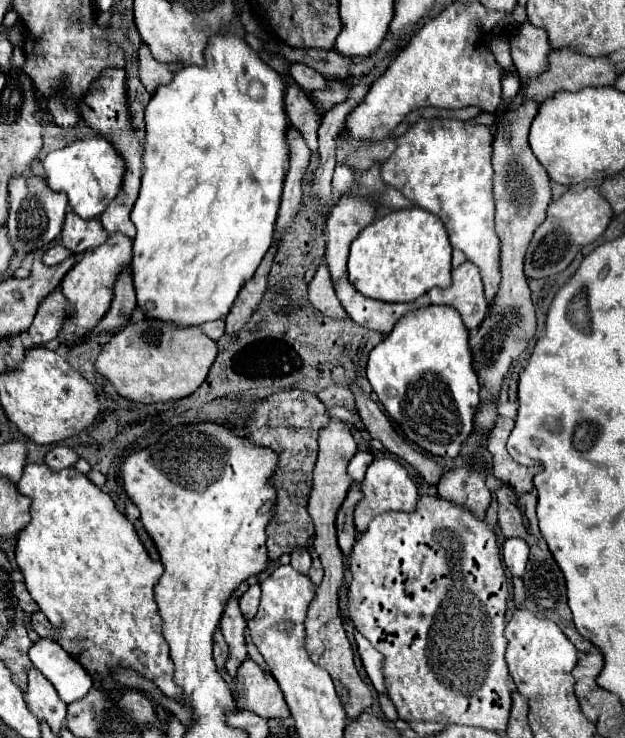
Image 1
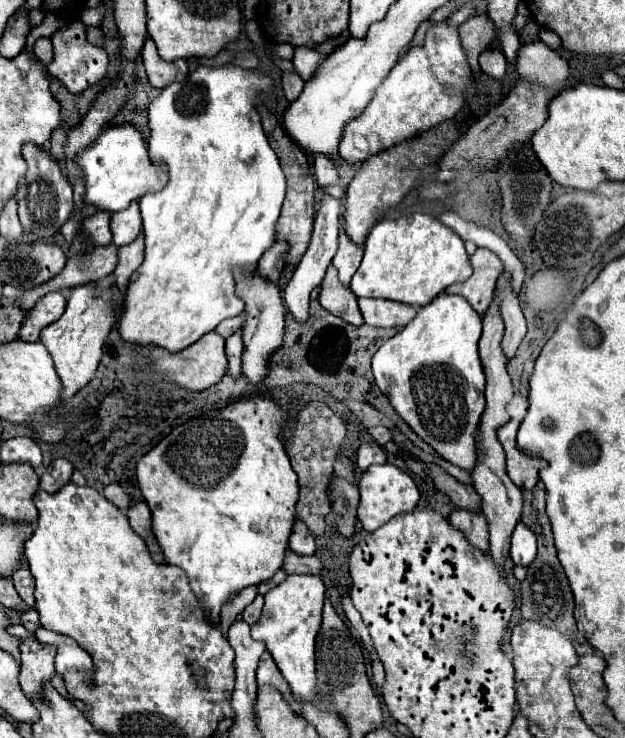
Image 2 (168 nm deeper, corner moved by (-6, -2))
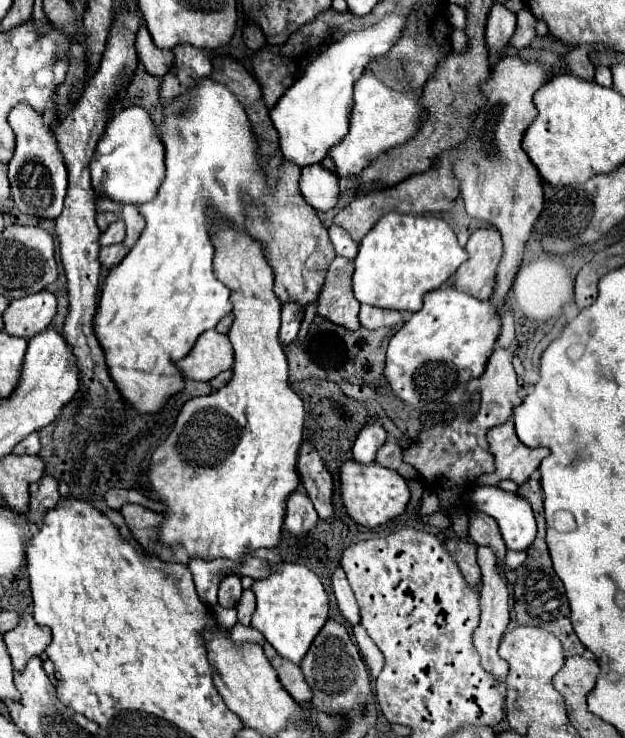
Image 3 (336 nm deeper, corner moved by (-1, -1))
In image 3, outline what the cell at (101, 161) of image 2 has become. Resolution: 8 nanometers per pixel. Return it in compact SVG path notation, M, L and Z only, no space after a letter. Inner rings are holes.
M131 106L113 114L91 160L91 184L95 192L121 204L143 204L153 200L163 178L165 148L149 112L141 106Z

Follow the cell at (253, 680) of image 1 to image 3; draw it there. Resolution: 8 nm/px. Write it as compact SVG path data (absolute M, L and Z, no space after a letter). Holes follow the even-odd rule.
M269 642L263 644L263 650L265 650L265 656L269 656L271 666L277 670L283 688L293 696L293 700L295 700L297 704L309 702L309 700L311 700L311 688L307 686L301 668L295 666L293 662L289 662L289 660L277 656L275 648L273 648Z

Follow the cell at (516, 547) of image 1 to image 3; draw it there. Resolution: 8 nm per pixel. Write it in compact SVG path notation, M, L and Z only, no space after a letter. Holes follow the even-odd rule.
M477 486L473 488L471 502L477 510L497 520L507 550L527 550L531 546L537 526L525 498L497 486Z

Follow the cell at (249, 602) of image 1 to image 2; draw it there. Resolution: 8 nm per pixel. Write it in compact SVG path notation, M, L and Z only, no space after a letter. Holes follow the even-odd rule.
M256 595L256 599L242 611L242 619L252 625L260 619L260 613L262 613L262 607L264 607L264 597L262 595Z

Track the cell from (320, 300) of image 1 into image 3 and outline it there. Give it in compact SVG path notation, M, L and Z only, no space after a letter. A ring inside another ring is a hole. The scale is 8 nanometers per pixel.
M337 256L327 270L327 278L317 302L317 312L325 320L333 324L341 324L343 328L349 330L361 328L357 320L359 302L353 296L353 288L351 288L353 270L355 270L353 260L343 260L343 256Z

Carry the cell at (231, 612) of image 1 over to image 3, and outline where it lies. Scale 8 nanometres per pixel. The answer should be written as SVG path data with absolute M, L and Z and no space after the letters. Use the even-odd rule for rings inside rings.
M235 624L233 626L233 632L231 632L231 638L235 640L235 642L261 642L263 640L263 636L261 636L261 632L257 632L255 628L251 628L251 626L243 626L243 624Z

